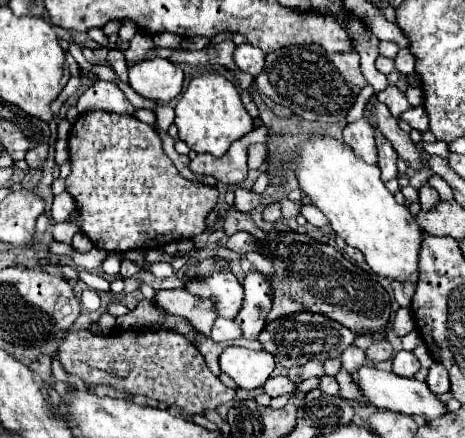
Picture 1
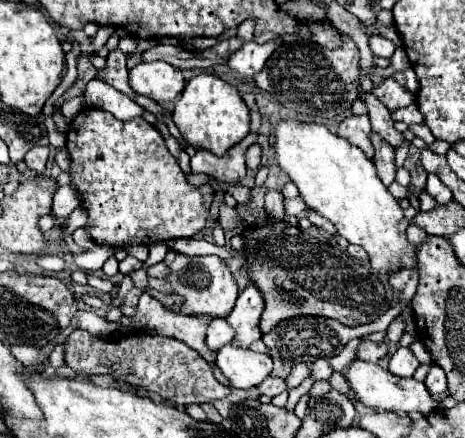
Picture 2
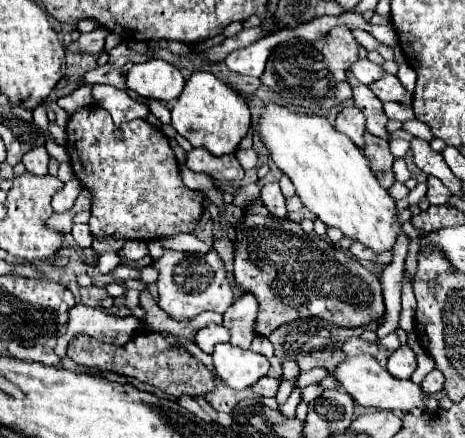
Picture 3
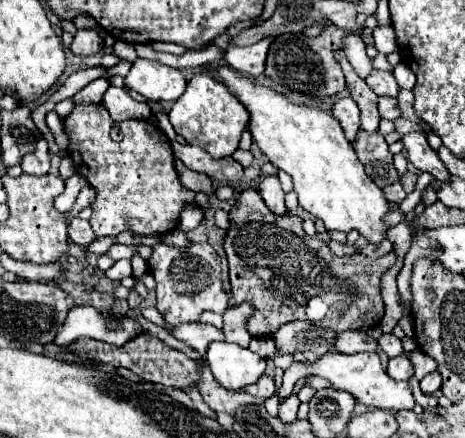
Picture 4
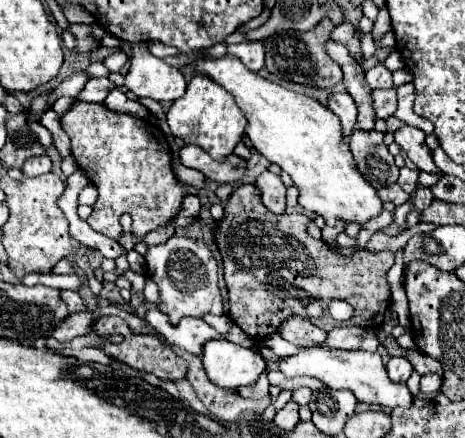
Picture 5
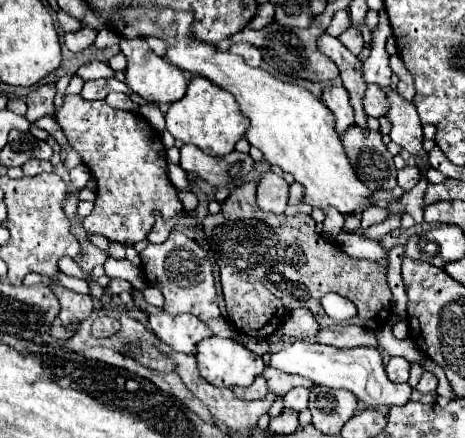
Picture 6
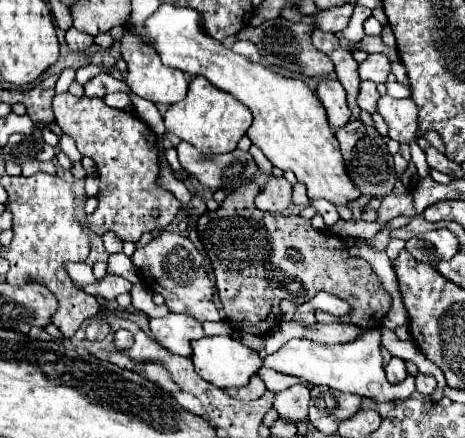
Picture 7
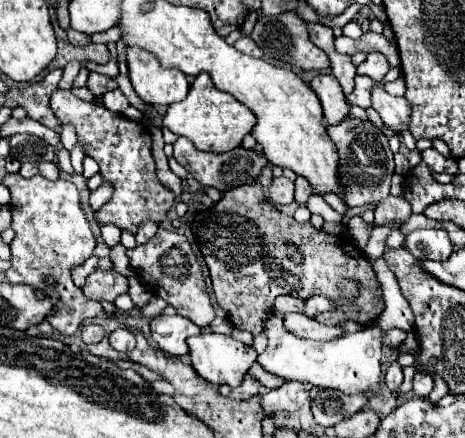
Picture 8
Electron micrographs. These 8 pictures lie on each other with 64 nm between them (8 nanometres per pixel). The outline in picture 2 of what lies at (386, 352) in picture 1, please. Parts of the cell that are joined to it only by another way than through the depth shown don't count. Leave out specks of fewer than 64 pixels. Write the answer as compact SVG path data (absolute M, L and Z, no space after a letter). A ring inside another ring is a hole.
M362 342L358 348L358 358L368 362L378 362L388 354L388 348L384 342Z

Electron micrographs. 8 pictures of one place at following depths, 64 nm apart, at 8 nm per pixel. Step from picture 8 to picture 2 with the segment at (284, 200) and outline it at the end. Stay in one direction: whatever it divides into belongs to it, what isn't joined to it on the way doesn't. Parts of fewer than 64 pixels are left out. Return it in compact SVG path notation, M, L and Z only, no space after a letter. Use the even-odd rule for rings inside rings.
M270 190L266 194L266 214L274 220L282 220L284 218L284 204L282 204L282 194L278 190Z

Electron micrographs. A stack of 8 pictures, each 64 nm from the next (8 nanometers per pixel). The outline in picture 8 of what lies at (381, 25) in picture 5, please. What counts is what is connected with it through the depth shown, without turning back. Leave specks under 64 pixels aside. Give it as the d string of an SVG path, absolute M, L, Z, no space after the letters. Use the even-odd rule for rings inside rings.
M378 52L368 54L368 58L358 66L358 74L368 76L372 80L382 80L388 70L390 70L390 64L388 64L386 56L382 56Z

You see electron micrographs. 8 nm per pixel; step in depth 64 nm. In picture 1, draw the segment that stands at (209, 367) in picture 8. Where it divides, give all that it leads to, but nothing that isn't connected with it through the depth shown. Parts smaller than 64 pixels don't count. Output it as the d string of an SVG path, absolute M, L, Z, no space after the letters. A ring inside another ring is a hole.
M228 346L220 356L220 368L240 388L262 388L274 370L274 356L266 350Z

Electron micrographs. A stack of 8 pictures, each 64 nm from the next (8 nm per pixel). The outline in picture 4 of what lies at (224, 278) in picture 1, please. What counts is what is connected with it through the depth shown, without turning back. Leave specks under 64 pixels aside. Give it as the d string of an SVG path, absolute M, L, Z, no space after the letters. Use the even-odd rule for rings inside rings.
M160 242L154 246L148 266L156 278L156 294L158 294L156 308L166 322L174 326L182 322L196 322L204 310L224 314L224 310L228 308L230 298L222 286L220 258L210 244L196 242L186 248L170 248Z

